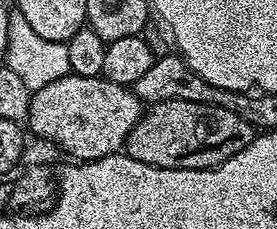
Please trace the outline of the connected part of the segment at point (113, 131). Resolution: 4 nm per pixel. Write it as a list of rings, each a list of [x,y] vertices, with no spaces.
[[[72,74],[41,86],[31,93],[26,127],[30,135],[54,144],[75,156],[76,161],[100,160],[116,155],[126,145],[133,126],[143,117],[145,105],[128,85],[104,80],[102,75],[79,77]]]

